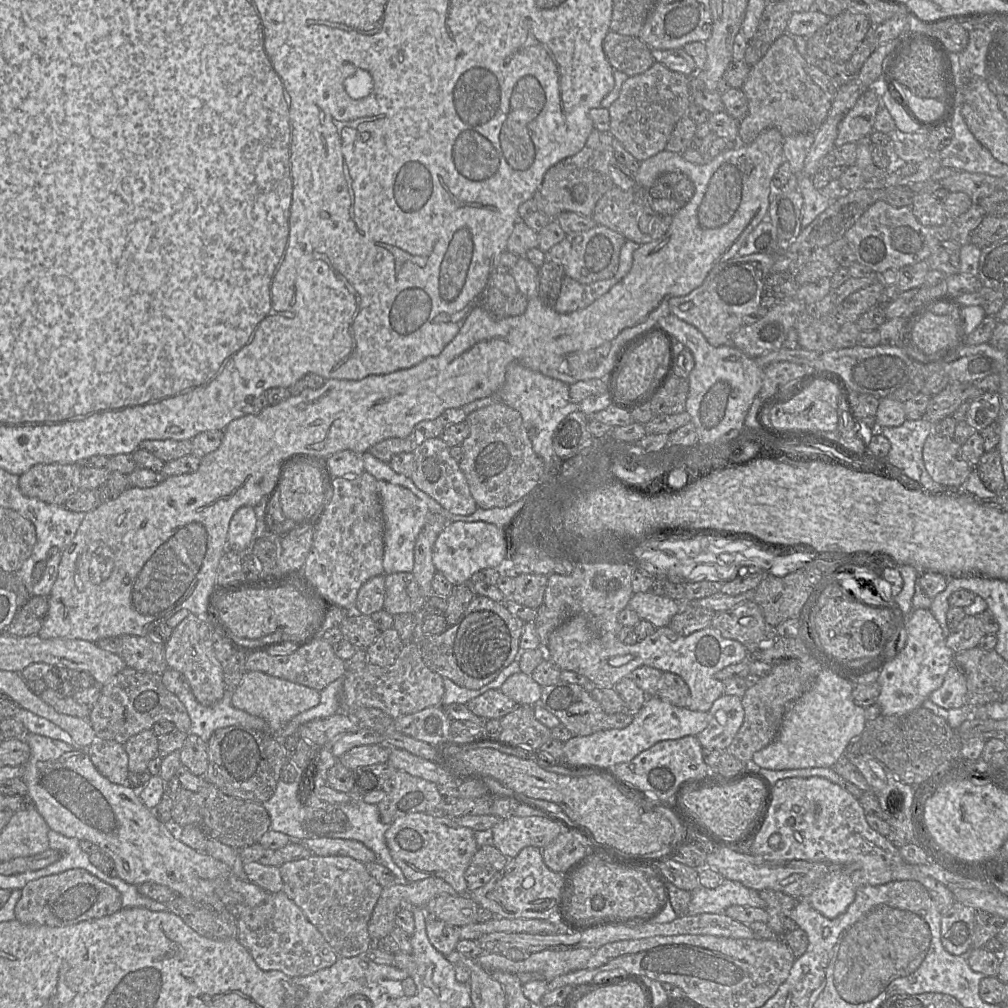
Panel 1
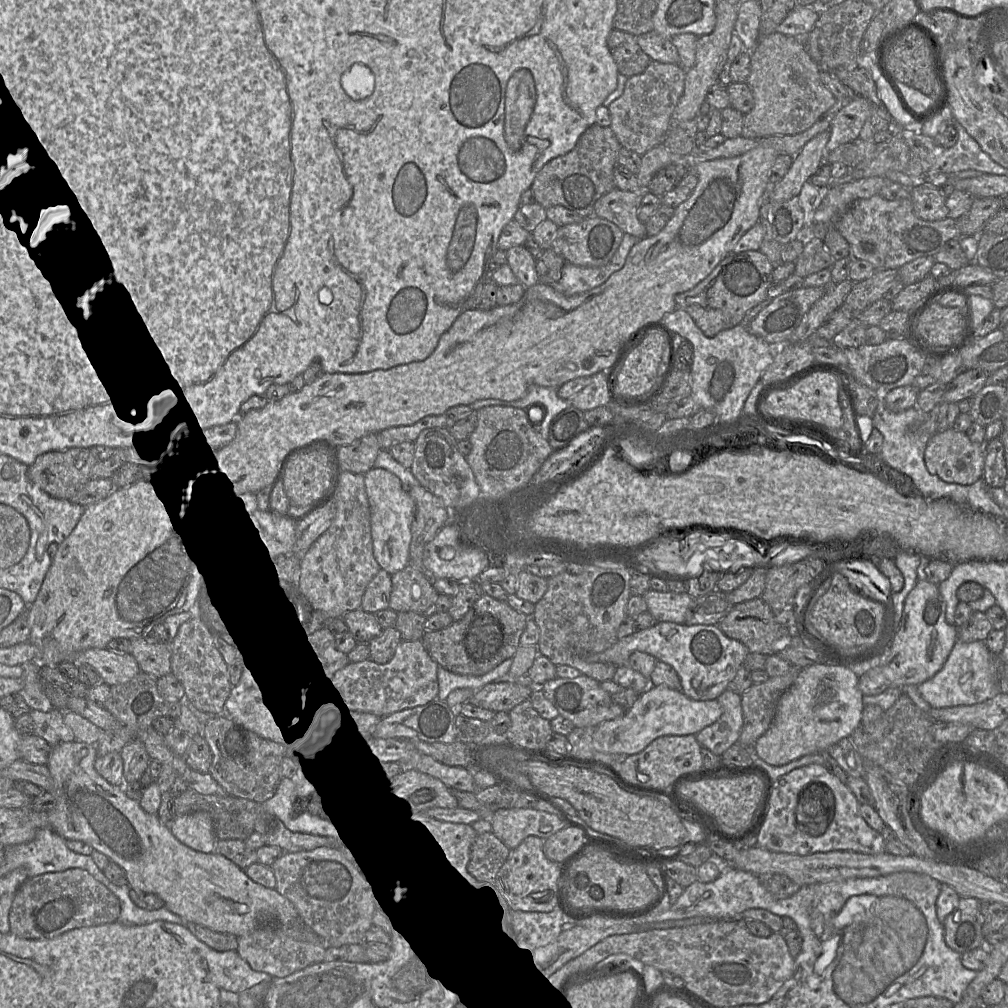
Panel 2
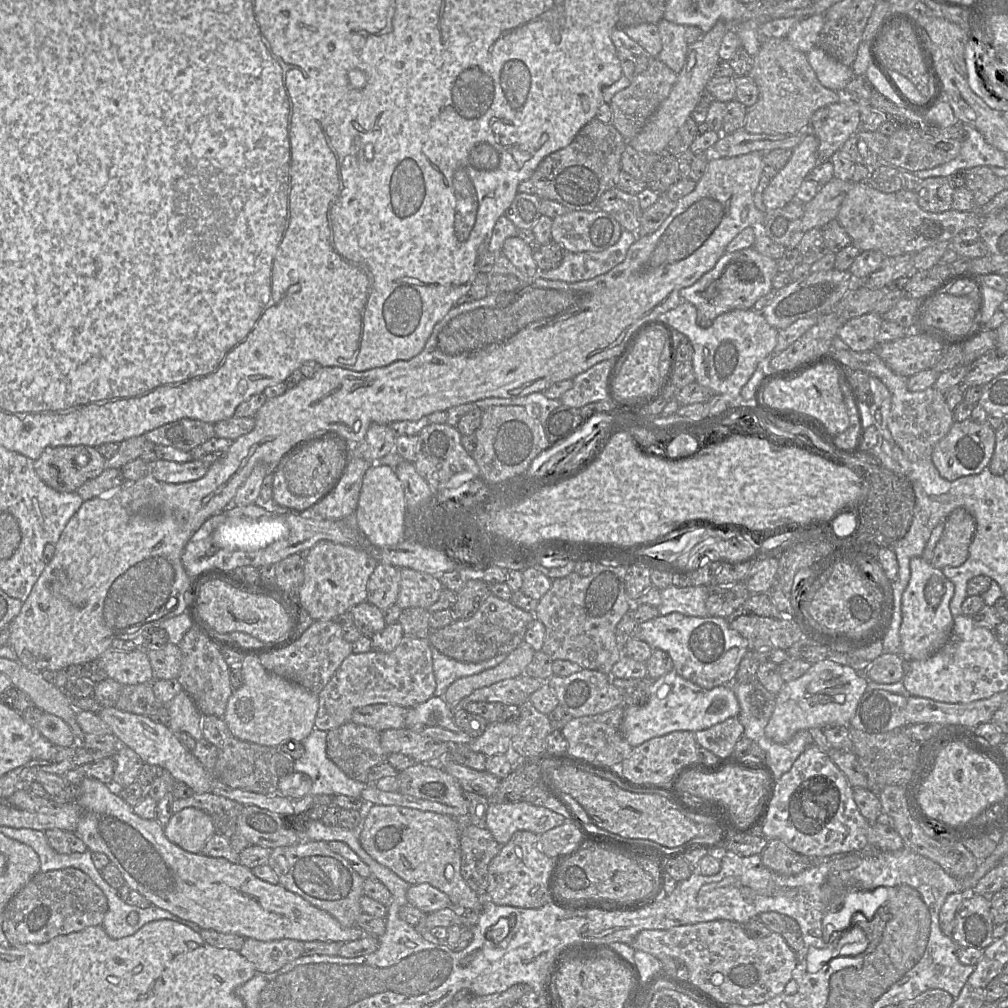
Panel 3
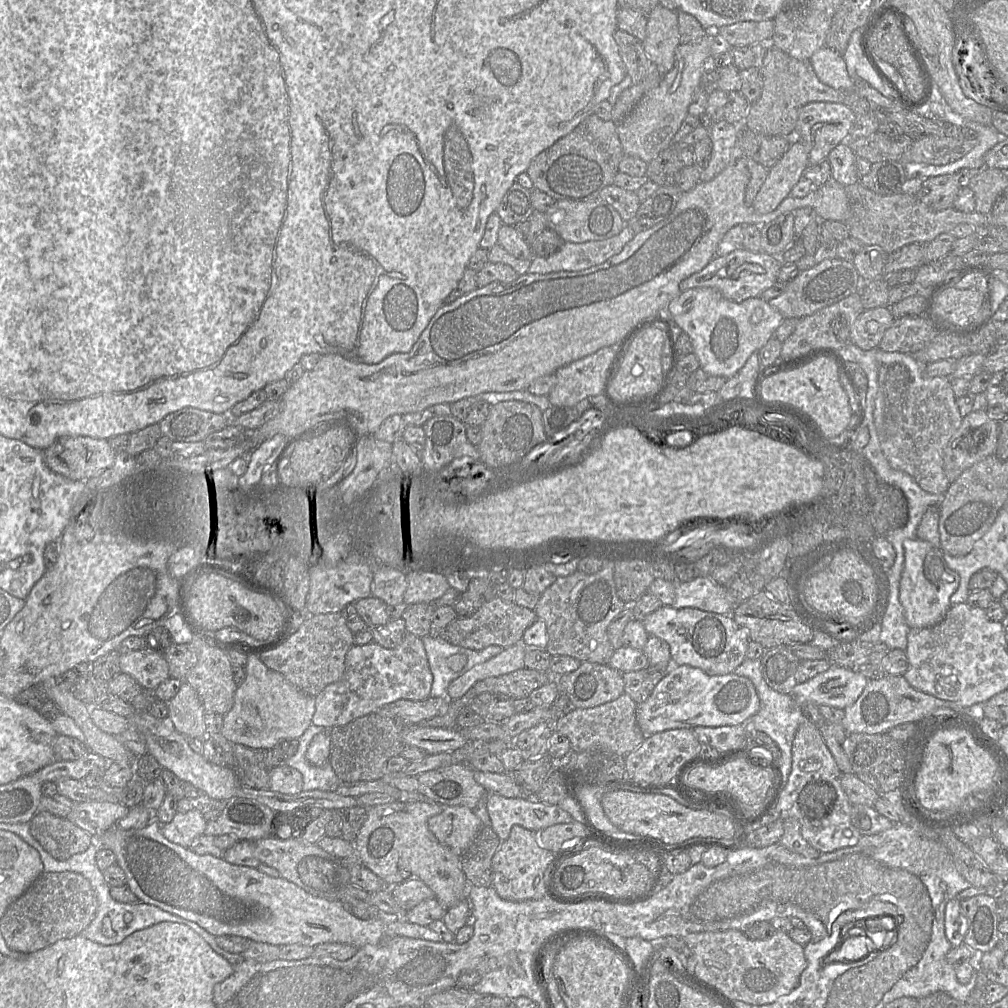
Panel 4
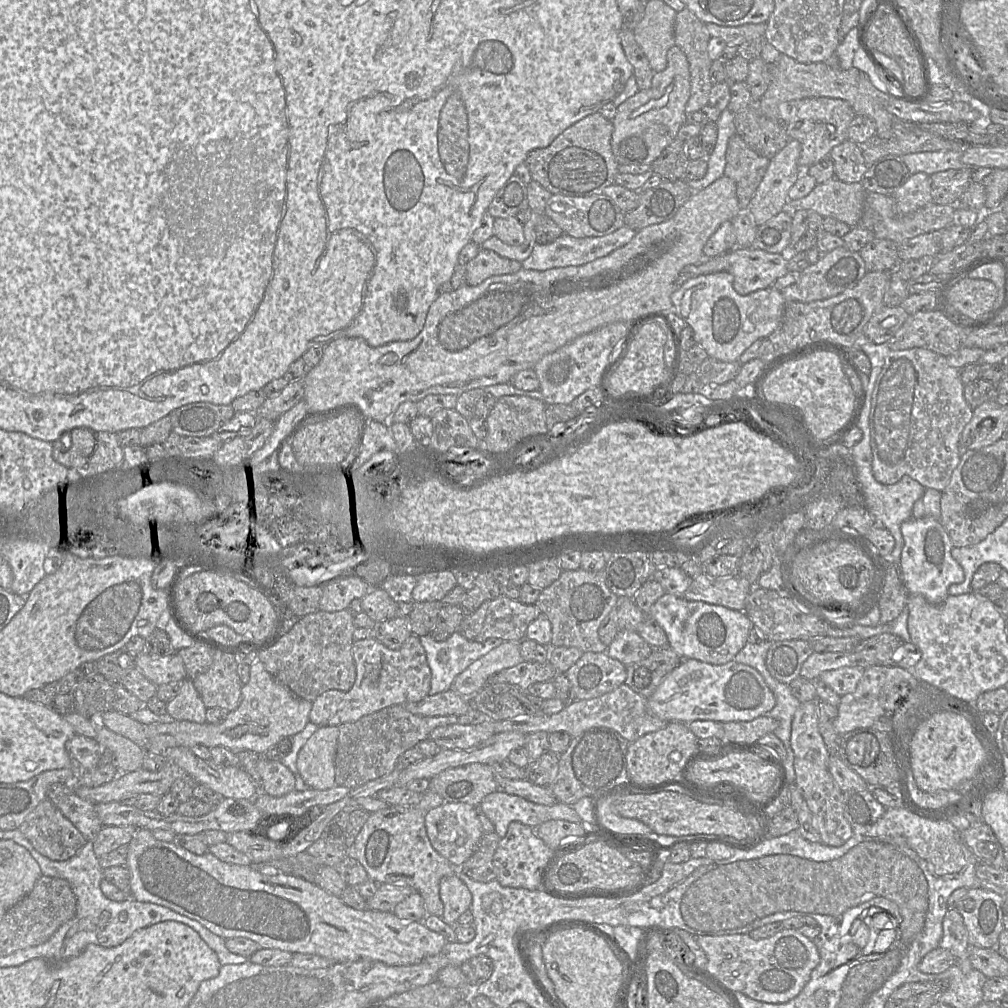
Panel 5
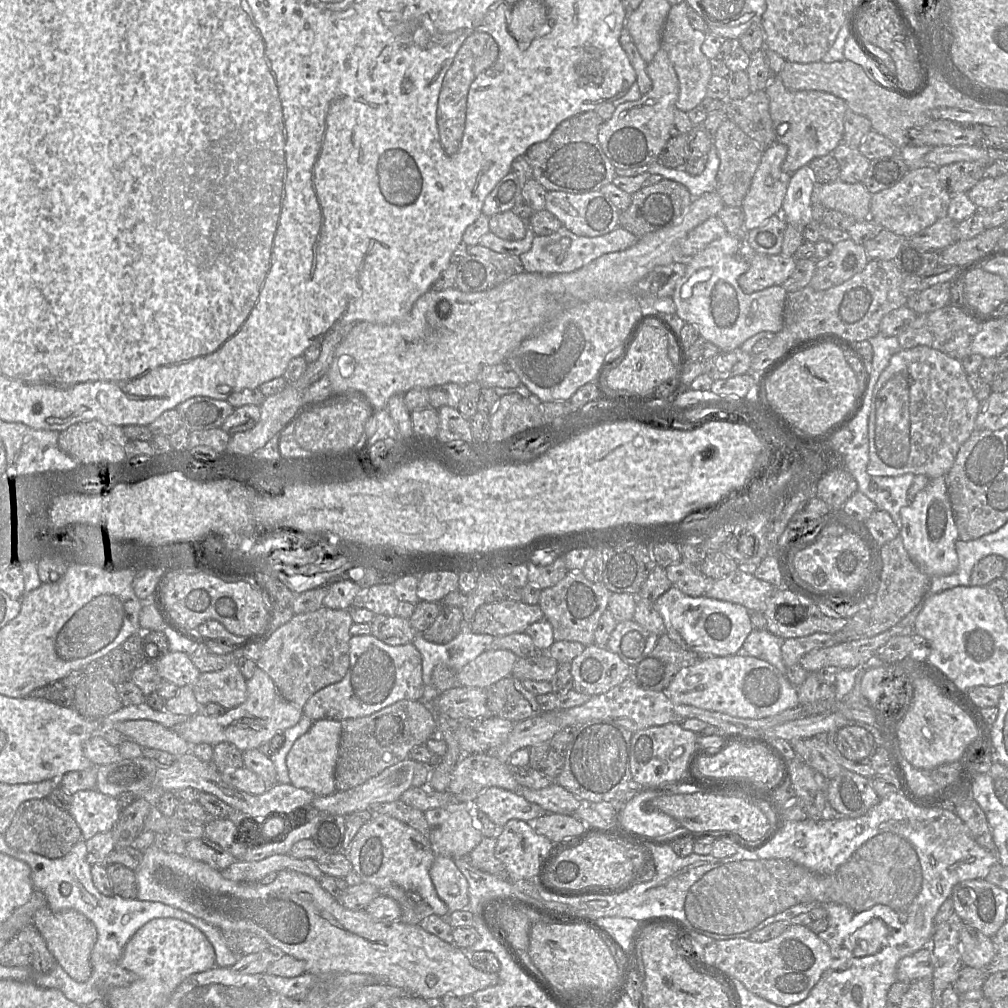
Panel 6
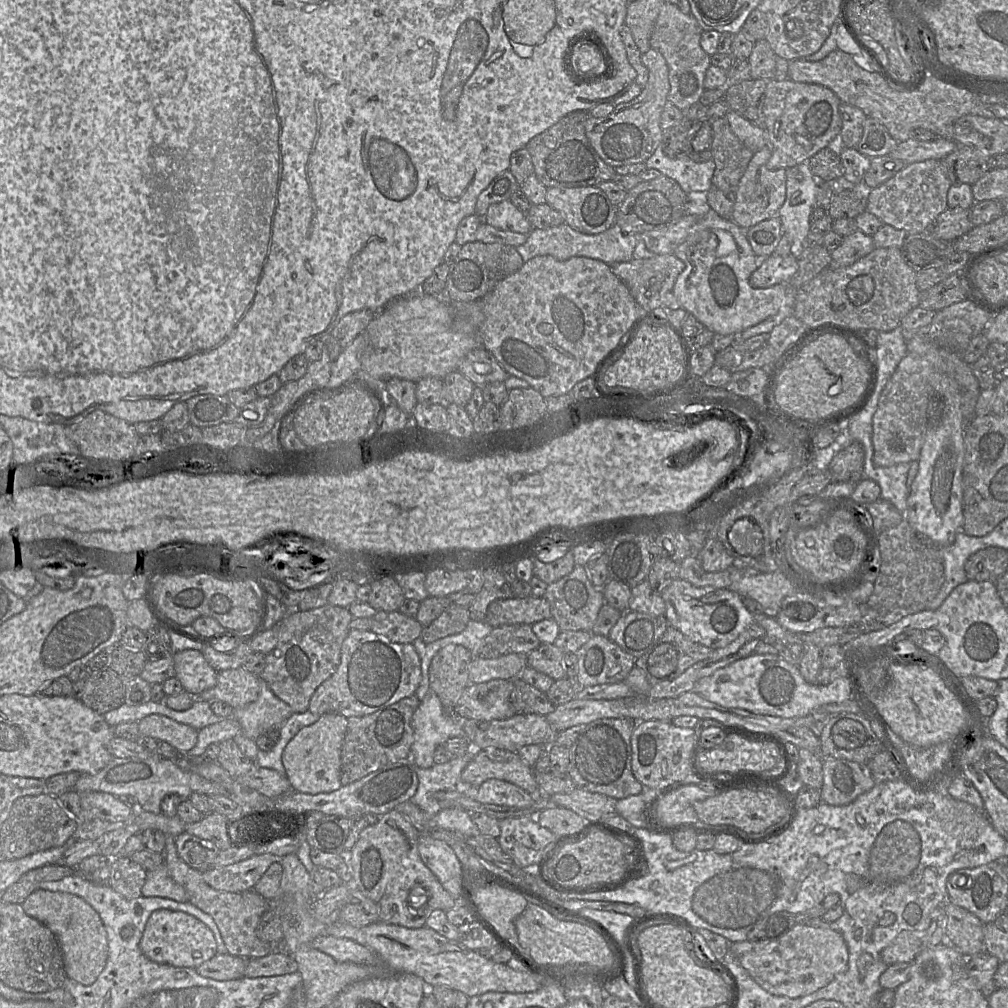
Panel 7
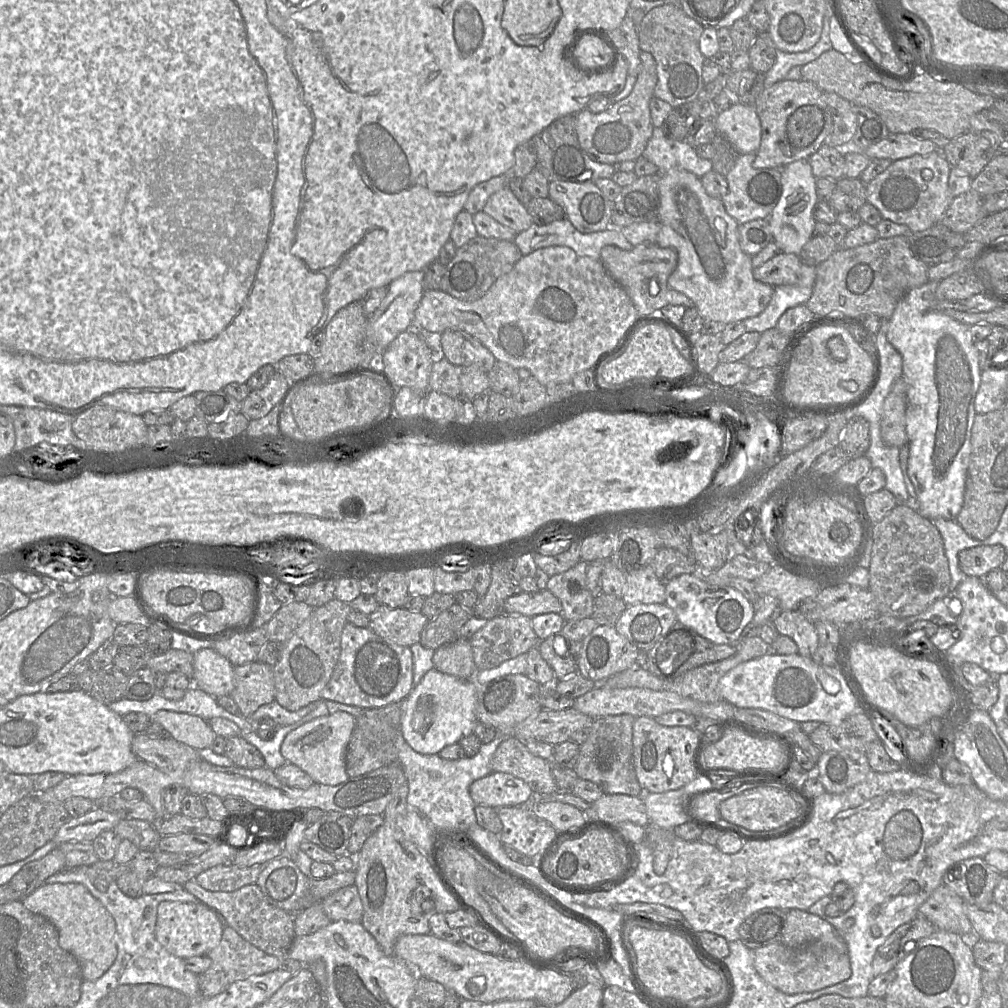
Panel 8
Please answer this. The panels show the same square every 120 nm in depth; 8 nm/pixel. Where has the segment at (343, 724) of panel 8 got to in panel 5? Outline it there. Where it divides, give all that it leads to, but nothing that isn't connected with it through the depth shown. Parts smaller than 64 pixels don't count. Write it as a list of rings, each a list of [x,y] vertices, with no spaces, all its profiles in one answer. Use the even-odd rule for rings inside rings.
[[[321,726],[299,751],[299,774],[312,789],[327,790],[335,786],[338,736],[338,726]]]

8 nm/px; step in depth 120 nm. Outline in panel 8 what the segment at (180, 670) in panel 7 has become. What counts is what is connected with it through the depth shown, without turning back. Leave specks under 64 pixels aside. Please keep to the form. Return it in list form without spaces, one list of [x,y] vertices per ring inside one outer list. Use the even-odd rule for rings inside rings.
[[[213,648],[198,650],[193,657],[192,685],[216,699],[230,696],[235,666]]]

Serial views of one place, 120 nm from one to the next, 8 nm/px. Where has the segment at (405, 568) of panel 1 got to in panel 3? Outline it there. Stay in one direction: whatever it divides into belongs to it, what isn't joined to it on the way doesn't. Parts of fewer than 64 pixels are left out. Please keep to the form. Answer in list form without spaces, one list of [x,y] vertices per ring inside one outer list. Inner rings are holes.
[[[372,464],[363,477],[353,525],[370,544],[379,548],[393,547],[405,538],[405,510],[405,493],[395,469],[388,465]]]

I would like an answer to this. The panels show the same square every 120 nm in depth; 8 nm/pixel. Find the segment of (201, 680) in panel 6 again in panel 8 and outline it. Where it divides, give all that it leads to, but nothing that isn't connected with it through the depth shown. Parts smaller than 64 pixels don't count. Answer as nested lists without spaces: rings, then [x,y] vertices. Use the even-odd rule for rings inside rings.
[[[258,661],[235,666],[234,690],[230,697],[245,718],[250,718],[259,707],[274,702],[273,666]]]

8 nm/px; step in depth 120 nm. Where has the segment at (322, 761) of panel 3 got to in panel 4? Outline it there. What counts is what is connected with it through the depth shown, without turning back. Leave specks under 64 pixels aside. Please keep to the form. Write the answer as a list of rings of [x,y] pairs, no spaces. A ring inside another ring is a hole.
[[[311,724],[298,738],[296,753],[287,760],[286,765],[295,768],[302,774],[304,791],[321,790],[336,792],[336,789],[342,784],[342,781],[335,774],[330,761],[327,761],[322,766],[313,766],[305,757],[312,738],[326,730],[330,732],[330,729]]]

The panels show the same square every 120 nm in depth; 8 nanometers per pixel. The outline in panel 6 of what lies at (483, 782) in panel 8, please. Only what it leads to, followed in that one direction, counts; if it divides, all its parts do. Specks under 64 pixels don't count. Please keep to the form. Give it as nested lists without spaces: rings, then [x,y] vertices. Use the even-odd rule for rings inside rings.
[[[500,787],[485,789],[470,806],[485,813],[499,829],[511,819],[530,821],[546,813],[540,805],[529,802],[520,792]]]

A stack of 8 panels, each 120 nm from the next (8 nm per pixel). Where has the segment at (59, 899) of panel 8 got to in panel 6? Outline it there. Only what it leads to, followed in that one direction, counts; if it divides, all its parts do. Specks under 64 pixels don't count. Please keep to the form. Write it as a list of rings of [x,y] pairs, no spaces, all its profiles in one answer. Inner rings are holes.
[[[48,906],[40,908],[33,917],[33,925],[44,938],[58,964],[76,982],[86,982],[92,973],[91,952],[97,940],[93,923],[76,910],[53,912]]]

